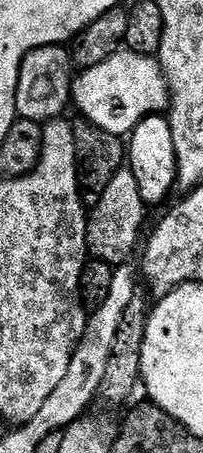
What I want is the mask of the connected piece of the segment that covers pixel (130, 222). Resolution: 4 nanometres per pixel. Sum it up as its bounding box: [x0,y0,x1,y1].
[88,168,146,264]

